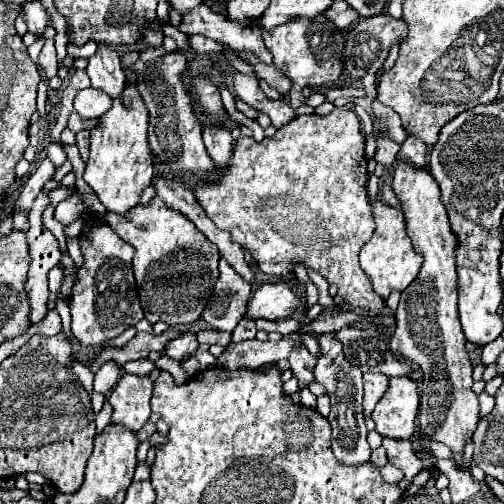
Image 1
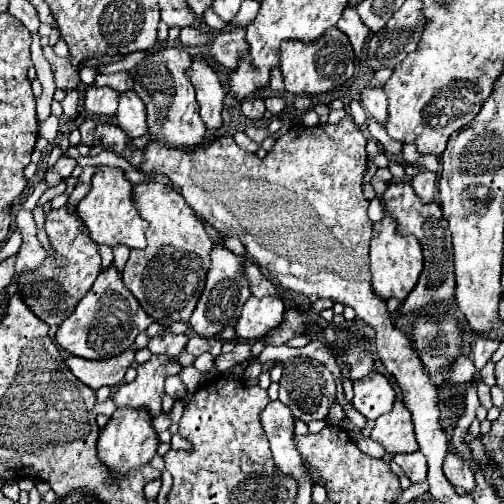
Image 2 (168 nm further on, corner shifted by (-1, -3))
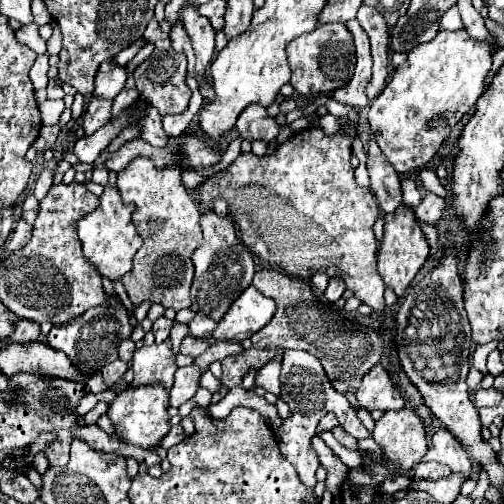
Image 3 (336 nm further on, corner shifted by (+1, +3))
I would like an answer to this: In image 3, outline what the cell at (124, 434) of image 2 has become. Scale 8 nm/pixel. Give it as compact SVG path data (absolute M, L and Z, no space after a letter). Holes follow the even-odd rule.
M147 385L147 387L127 387L125 391L121 391L109 405L107 415L113 421L117 437L121 441L143 449L153 449L171 431L169 425L171 415L167 413L167 409L169 409L169 389L163 389L163 385Z

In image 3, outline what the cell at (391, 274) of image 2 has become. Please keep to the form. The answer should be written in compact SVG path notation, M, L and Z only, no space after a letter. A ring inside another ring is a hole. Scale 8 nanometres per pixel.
M401 205L393 213L387 213L383 219L385 219L385 235L381 251L377 253L377 267L385 285L391 287L397 297L401 297L409 287L409 283L413 281L413 277L417 275L417 271L421 269L421 265L427 261L429 245L423 231L419 229L415 211L411 207Z

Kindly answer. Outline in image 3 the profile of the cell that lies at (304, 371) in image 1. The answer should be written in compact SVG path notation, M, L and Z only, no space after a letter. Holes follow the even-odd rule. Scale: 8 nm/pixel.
M285 351L283 361L281 361L281 395L283 395L283 399L287 401L289 409L291 409L291 415L289 415L287 419L283 419L283 423L281 423L279 431L277 431L279 449L281 449L283 457L297 469L301 481L303 481L307 487L315 487L315 483L317 483L316 471L320 466L320 462L316 452L311 447L311 438L315 435L315 427L317 427L319 419L321 419L327 411L333 411L333 413L337 415L341 427L343 427L351 437L355 437L355 439L367 439L367 437L369 437L369 431L367 431L367 429L363 427L363 423L359 421L357 411L351 407L351 403L347 401L347 397L343 397L341 393L337 393L337 391L333 389L333 385L329 383L327 375L325 375L325 371L323 371L323 367L321 367L321 363L319 363L311 353L307 353L307 351Z

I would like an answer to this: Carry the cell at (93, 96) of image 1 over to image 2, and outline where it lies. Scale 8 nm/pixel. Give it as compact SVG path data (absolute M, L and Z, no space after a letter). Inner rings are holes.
M89 87L85 93L83 109L87 115L111 117L117 111L117 91L111 87Z

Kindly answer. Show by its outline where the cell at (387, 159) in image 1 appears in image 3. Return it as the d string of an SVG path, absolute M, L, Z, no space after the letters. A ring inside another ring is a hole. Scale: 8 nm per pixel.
M361 5L359 13L357 13L357 21L363 25L363 29L367 31L369 39L371 39L371 53L373 53L373 79L367 85L367 97L375 99L387 81L389 75L389 27L385 23L385 17L369 7L369 5Z

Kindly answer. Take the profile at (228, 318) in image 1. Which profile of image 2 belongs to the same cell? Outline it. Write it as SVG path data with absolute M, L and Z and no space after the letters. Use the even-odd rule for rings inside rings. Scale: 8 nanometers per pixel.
M215 245L211 251L211 259L213 259L213 265L209 269L203 295L189 319L191 329L203 337L217 337L225 327L235 327L237 315L241 315L243 303L251 297L247 277L243 275L243 257L231 253L221 245Z

